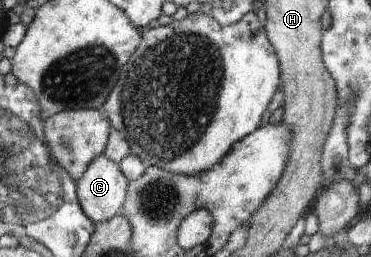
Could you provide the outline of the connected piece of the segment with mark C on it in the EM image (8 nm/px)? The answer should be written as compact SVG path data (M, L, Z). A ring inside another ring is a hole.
M104 154L98 156L76 180L83 212L94 223L111 220L124 206L128 183L116 162Z

